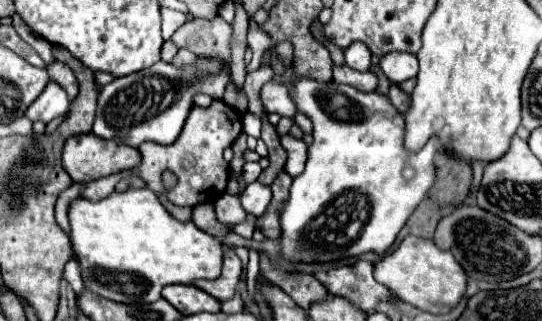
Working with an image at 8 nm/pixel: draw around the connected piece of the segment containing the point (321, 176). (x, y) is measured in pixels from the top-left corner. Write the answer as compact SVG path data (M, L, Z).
M274 50L268 52L268 66L274 70L274 80L288 88L296 110L314 124L314 142L308 148L306 170L294 178L290 198L282 210L284 258L290 262L330 262L362 252L386 252L408 216L434 184L434 154L438 152L440 140L432 136L420 152L410 152L404 146L404 114L394 108L386 94L378 94L376 90L362 92L334 80L320 82L310 76L298 76L294 64L286 64Z

